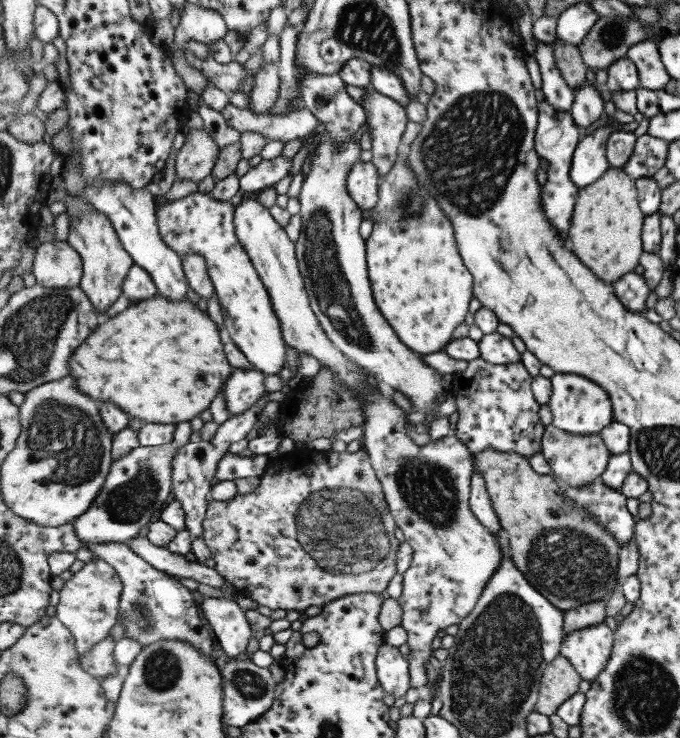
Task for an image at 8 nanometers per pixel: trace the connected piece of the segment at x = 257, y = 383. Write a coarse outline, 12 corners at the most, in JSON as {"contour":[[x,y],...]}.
{"contour":[[235,368],[226,382],[232,416],[253,408],[267,392],[268,374]]}

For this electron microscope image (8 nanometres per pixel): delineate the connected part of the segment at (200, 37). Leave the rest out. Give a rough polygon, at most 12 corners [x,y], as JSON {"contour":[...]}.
{"contour":[[186,1],[174,44],[195,40],[210,50],[227,34],[216,10]]}

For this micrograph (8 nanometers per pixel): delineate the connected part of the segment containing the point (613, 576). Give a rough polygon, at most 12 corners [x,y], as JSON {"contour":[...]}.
{"contour":[[475,454],[515,565],[557,608],[620,589],[622,545],[526,456]]}

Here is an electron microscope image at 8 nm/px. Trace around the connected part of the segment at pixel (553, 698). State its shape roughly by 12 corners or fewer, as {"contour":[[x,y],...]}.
{"contour":[[559,655],[543,673],[536,711],[547,716],[580,691],[582,676]]}

